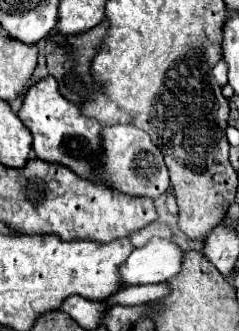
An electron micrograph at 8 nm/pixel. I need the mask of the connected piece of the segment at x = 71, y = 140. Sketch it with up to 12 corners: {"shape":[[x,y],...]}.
{"shape":[[45,76],[17,116],[39,160],[95,180],[101,124]]}

